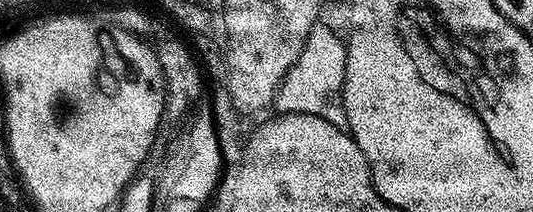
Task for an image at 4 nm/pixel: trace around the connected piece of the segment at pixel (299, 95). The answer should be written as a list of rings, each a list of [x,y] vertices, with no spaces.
[[[317,22],[311,29],[301,55],[280,81],[274,107],[279,114],[317,115],[334,126],[345,128],[348,123],[344,103],[347,46],[341,36],[339,38],[324,24]]]

